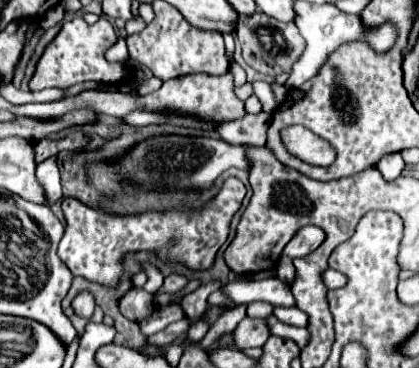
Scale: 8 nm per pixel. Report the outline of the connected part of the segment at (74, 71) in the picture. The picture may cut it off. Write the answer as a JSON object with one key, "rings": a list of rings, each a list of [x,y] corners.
{"rings":[[[75,17],[67,21],[59,35],[47,45],[45,53],[41,55],[35,75],[29,81],[31,91],[41,91],[47,87],[71,87],[81,81],[99,81],[99,83],[119,83],[129,77],[129,71],[125,67],[115,67],[105,61],[105,51],[117,41],[117,33],[113,25],[101,17],[95,25],[87,25],[83,17]]]}

